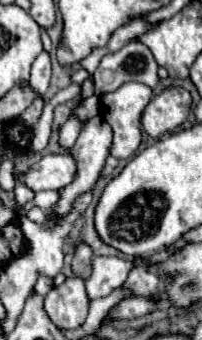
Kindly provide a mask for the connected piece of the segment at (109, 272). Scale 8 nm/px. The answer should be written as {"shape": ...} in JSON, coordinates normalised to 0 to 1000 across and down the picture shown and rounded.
{"shape":[[[460,756],[450,809],[421,821],[441,879],[530,874],[550,856],[609,838],[668,774],[609,756]]]}

